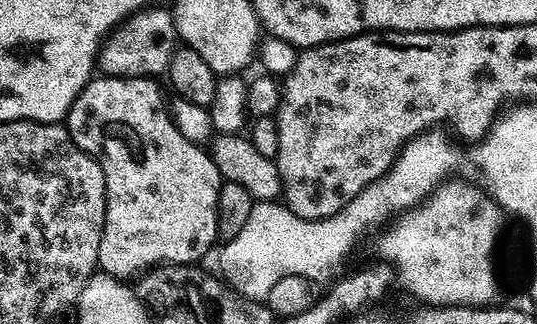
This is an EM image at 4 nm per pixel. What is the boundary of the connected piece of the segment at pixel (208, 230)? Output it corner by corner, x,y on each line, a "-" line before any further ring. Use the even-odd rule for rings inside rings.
94,76
89,83
79,92
79,96
71,104
67,115
67,129
69,135
79,144
79,148
85,154
89,154
103,168
103,180
105,181
105,223
103,224
103,236
99,244
99,256
97,265
104,273
112,274
114,278
122,280
132,279
140,275
148,268
160,264
197,264
201,257
213,246
213,241
218,241
217,232
217,201
221,195
223,179
221,173
215,168
212,158
198,143
187,140
179,128
175,128
172,116
169,115
166,95
161,95
161,90
156,86
152,77
143,78
107,78

